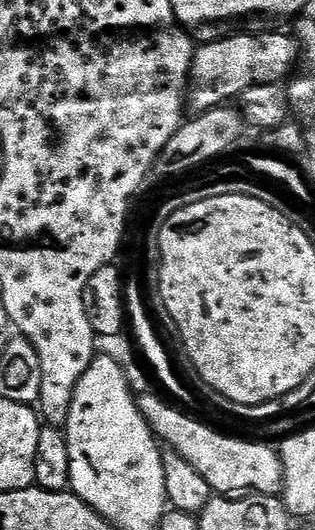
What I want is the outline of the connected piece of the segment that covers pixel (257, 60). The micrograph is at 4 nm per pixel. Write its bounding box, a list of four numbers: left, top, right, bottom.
[191,31,298,107]

